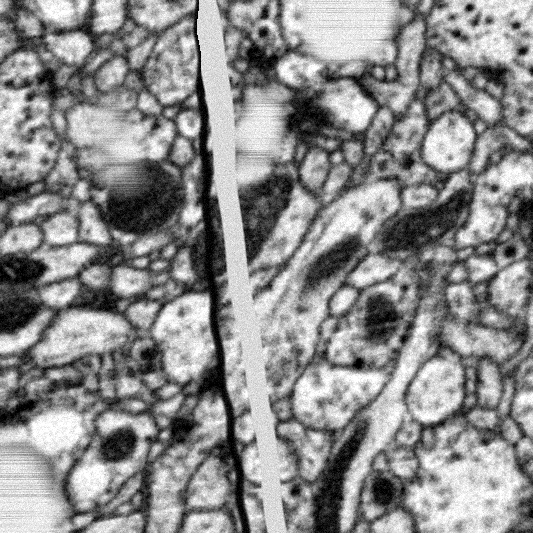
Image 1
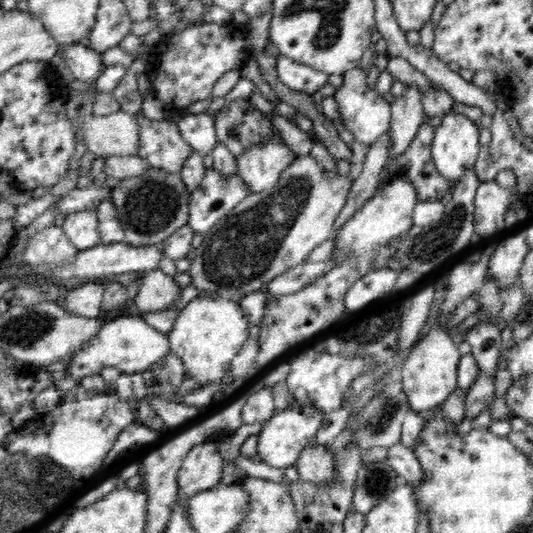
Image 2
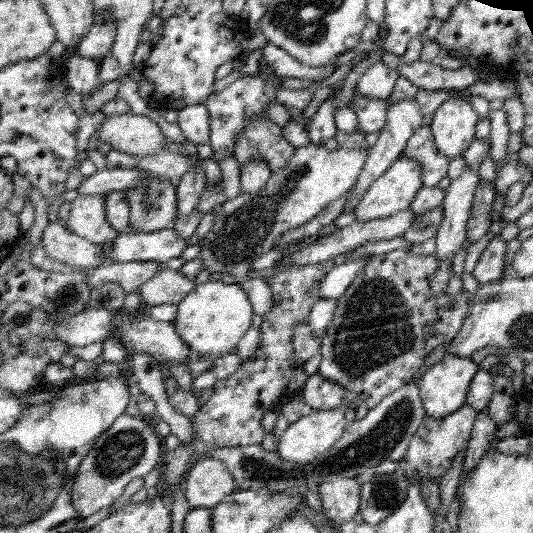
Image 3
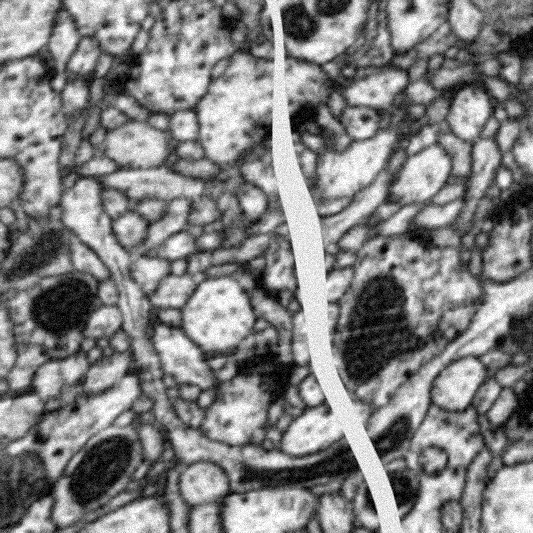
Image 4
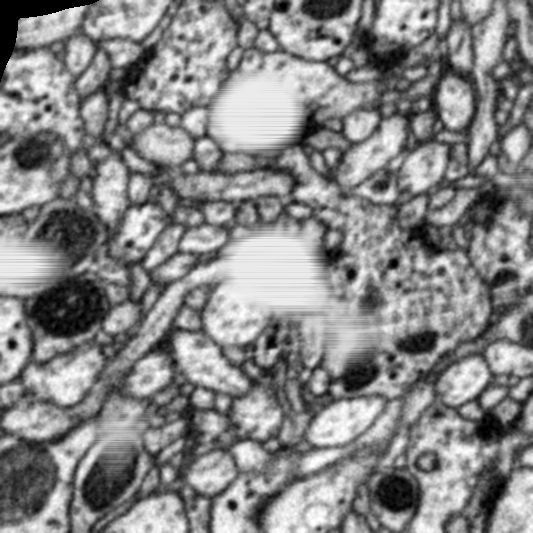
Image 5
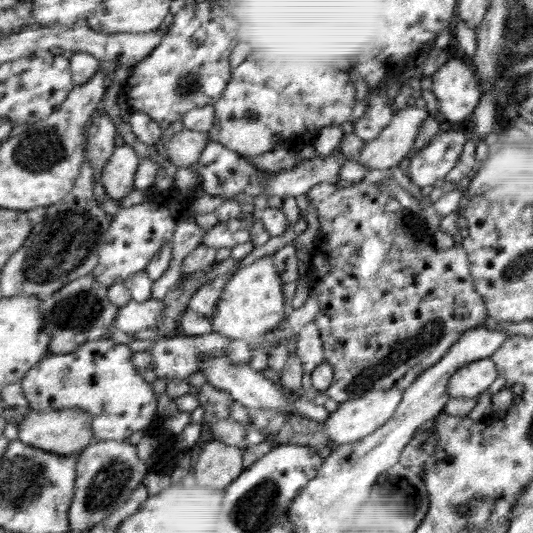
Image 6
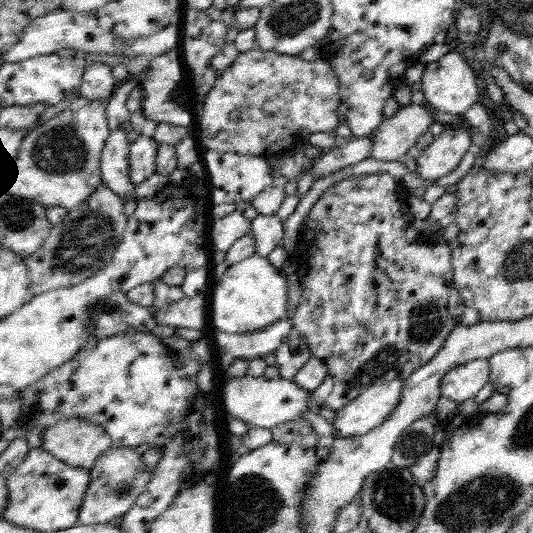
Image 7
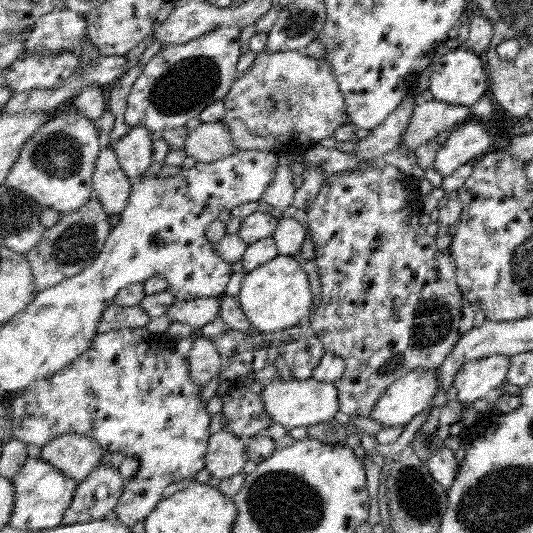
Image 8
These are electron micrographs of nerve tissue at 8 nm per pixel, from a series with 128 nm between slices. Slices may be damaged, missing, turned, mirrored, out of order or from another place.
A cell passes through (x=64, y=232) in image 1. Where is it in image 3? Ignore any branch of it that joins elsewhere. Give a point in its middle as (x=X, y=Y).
(x=88, y=219)

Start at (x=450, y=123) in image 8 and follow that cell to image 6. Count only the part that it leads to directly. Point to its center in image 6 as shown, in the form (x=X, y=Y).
(x=392, y=146)

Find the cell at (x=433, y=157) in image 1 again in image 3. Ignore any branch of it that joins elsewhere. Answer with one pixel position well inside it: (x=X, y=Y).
(x=452, y=129)

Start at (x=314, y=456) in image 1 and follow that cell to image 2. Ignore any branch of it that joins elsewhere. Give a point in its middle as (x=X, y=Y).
(x=316, y=466)

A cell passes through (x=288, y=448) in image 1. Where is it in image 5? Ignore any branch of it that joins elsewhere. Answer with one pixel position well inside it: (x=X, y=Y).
(x=341, y=423)

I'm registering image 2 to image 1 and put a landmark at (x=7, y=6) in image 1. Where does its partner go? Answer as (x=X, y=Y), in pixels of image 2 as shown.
(x=9, y=9)

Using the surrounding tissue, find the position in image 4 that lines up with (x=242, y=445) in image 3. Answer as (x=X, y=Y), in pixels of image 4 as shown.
(x=234, y=447)

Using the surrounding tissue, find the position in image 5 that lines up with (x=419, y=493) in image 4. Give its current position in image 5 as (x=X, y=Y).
(x=412, y=495)

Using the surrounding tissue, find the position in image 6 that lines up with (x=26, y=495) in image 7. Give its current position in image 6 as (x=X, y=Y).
(x=16, y=496)

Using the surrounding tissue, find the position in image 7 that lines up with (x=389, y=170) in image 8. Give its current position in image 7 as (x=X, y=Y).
(x=380, y=171)

